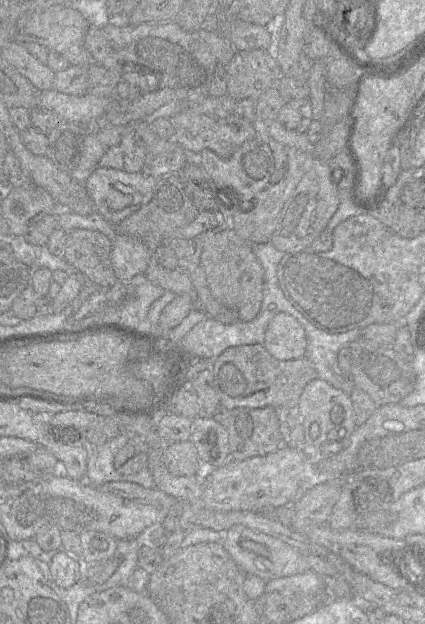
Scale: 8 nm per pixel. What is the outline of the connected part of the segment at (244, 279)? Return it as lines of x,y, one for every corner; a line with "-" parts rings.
225,225
193,239
199,249
200,264
212,295
222,304
236,310
240,321
255,319
261,310
264,270
249,244

